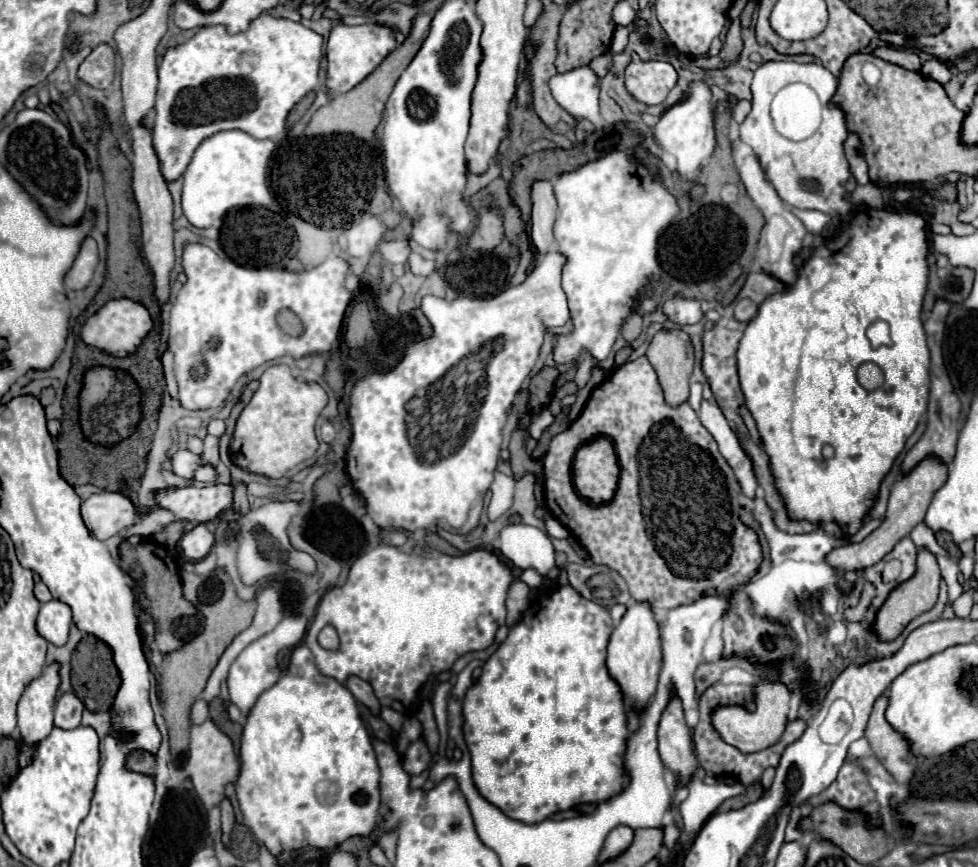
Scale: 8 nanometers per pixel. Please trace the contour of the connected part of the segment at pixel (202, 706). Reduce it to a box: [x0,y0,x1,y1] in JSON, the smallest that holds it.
[191,700,209,724]

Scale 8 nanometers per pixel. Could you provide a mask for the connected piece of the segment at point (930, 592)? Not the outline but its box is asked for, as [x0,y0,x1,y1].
[875,550,941,640]

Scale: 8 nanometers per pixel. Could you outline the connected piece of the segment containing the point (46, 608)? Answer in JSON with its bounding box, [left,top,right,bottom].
[37,600,71,646]

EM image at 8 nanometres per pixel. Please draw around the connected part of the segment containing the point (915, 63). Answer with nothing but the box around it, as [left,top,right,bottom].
[873,46,921,70]

